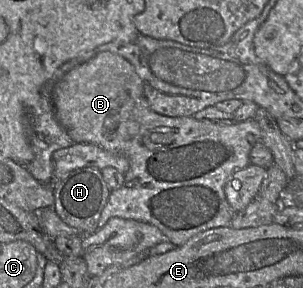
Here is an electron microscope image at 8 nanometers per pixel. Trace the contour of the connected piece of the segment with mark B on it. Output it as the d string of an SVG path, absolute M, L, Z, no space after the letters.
M109 51L97 52L90 59L78 63L70 70L51 84L51 104L55 117L63 129L67 132L74 143L95 144L101 148L126 156L129 160L129 170L124 174L123 185L115 190L110 191L108 201L103 208L98 229L102 228L112 217L120 217L125 219L133 219L156 226L168 238L168 241L176 246L180 246L187 242L193 236L207 231L212 228L230 226L235 216L235 211L228 203L224 191L227 180L238 170L250 165L250 150L253 145L261 142L261 130L259 124L254 118L247 119L242 122L233 122L231 124L217 124L213 122L204 122L195 119L193 116L188 117L170 117L164 116L153 111L145 97L142 81L137 75L134 67L125 58Z

